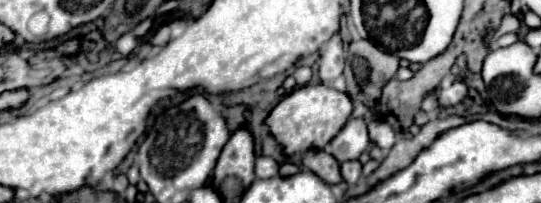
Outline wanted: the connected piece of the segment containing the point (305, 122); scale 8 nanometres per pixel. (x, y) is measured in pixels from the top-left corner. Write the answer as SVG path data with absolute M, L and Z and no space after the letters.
M308 84L296 88L292 94L280 100L266 122L270 126L272 136L282 144L284 152L292 156L296 152L306 152L310 148L324 148L342 130L342 126L352 114L352 108L354 104L350 102L350 96L346 92L340 92L326 84Z

